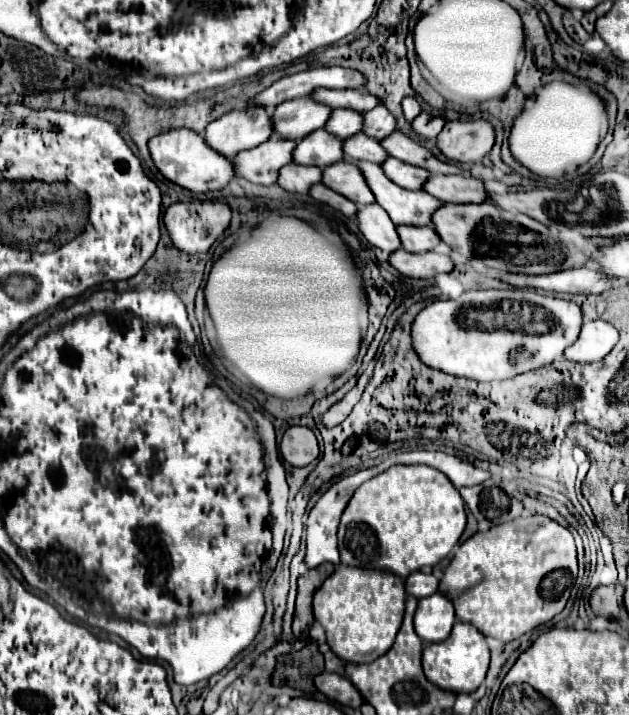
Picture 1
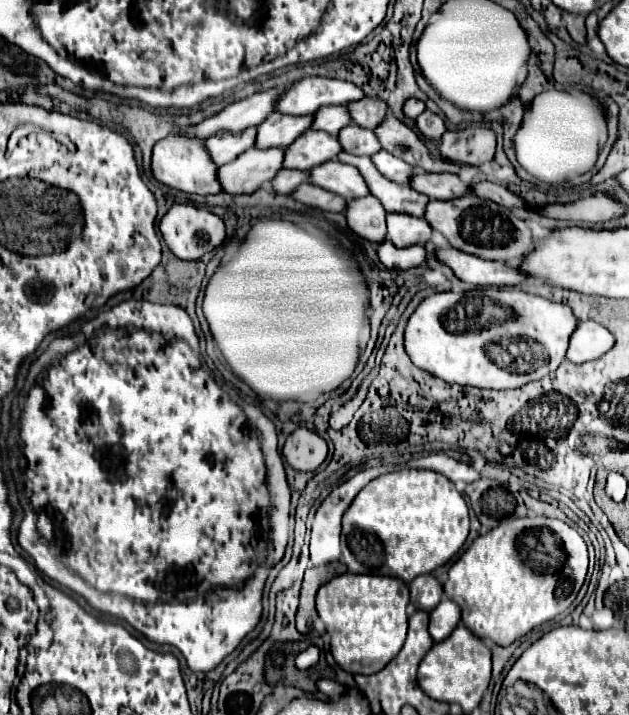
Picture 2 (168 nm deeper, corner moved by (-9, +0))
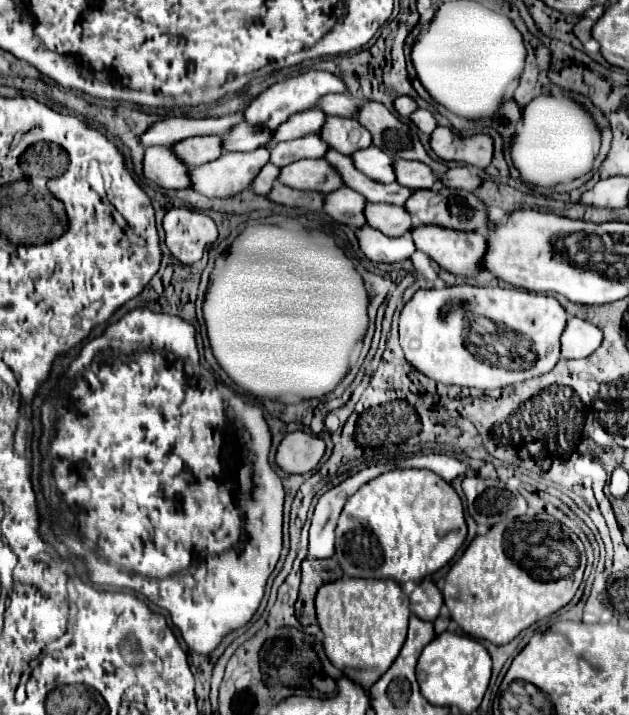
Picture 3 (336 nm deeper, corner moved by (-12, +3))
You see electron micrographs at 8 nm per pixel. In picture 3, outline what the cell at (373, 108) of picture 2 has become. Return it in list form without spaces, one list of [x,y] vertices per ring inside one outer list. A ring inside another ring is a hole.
[[[326,94],[316,104],[316,108],[320,108],[326,116],[344,116],[344,118],[356,116],[356,106],[360,104],[348,94]]]

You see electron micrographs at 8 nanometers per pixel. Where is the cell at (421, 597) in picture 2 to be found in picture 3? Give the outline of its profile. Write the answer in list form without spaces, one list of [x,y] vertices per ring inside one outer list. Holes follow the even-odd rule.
[[[422,580],[410,594],[410,612],[428,622],[434,622],[438,618],[442,604],[442,592],[432,580]]]

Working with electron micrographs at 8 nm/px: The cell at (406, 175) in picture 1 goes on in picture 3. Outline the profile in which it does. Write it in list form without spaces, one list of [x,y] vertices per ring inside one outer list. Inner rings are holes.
[[[376,146],[356,150],[352,154],[352,162],[354,162],[356,170],[360,170],[362,174],[366,174],[368,178],[372,178],[376,182],[390,184],[390,182],[396,180],[394,170],[392,170],[392,156],[384,154]]]

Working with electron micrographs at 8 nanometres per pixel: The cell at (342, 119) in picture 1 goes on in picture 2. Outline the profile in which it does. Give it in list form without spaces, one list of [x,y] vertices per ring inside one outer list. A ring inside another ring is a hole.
[[[339,105],[339,107],[325,107],[325,109],[319,109],[319,113],[315,115],[313,119],[313,129],[329,129],[327,133],[333,133],[337,135],[343,127],[347,127],[351,123],[351,115],[349,115],[349,109],[345,105]]]

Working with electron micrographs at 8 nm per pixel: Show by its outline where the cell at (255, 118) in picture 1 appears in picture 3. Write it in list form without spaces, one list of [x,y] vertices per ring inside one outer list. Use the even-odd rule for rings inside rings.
[[[192,136],[184,138],[182,142],[176,142],[172,146],[174,154],[188,166],[200,166],[204,162],[210,162],[212,158],[220,156],[220,136]]]

